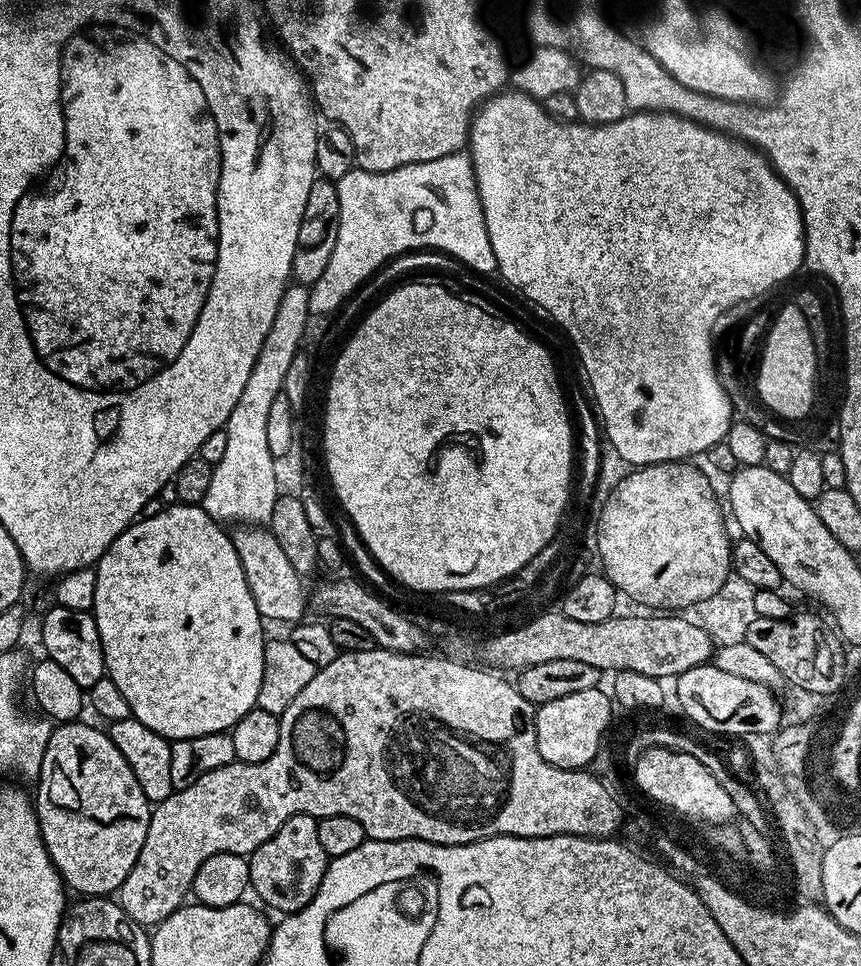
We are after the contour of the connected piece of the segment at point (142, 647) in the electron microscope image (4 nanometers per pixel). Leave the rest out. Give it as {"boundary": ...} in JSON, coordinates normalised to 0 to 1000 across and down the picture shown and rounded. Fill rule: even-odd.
{"boundary":[[[200,520],[187,530],[178,534],[159,537],[144,552],[118,573],[113,584],[111,606],[109,607],[109,623],[105,630],[114,648],[114,660],[118,665],[121,694],[124,703],[142,714],[146,727],[151,727],[152,744],[165,747],[165,752],[174,752],[185,762],[196,766],[215,766],[230,764],[235,760],[265,758],[290,734],[297,732],[300,710],[304,710],[304,694],[307,693],[307,658],[308,643],[300,636],[300,627],[295,627],[295,619],[290,615],[290,607],[286,607],[286,594],[281,590],[281,582],[276,582],[276,573],[269,564],[269,556],[259,551],[257,539],[250,538],[244,531],[231,522],[213,522]]]}

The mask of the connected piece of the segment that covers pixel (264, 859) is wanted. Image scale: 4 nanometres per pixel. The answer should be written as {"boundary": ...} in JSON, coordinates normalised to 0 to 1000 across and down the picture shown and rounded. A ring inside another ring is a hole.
{"boundary":[[[350,841],[332,847],[321,862],[287,887],[292,922],[297,922],[314,939],[322,940],[325,946],[351,943],[374,917],[383,888],[379,880],[374,880],[367,851],[368,846]]]}

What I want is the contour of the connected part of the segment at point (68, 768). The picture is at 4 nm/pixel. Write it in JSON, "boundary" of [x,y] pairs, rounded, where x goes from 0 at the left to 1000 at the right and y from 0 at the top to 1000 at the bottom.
{"boundary":[[[98,748],[65,749],[62,753],[58,768],[53,768],[53,781],[49,785],[44,811],[41,813],[42,846],[53,880],[75,916],[82,922],[85,919],[93,923],[88,925],[98,930],[129,929],[142,917],[146,905],[151,905],[156,892],[160,892],[165,872],[170,872],[178,833],[170,822],[165,822],[165,814],[160,814],[160,805],[156,805],[151,789],[142,785],[142,776],[132,772],[124,757],[120,753],[110,754],[107,749]]]}

